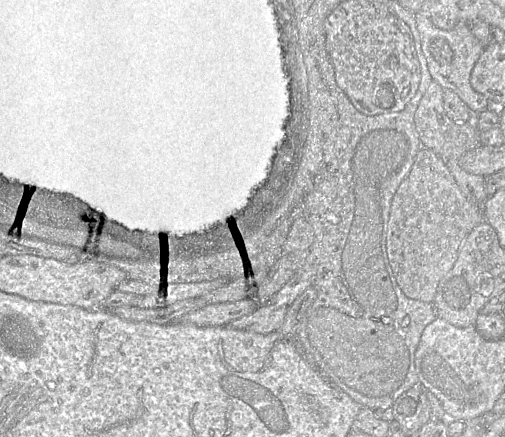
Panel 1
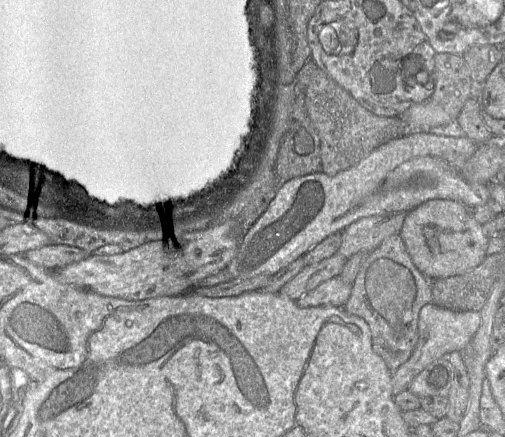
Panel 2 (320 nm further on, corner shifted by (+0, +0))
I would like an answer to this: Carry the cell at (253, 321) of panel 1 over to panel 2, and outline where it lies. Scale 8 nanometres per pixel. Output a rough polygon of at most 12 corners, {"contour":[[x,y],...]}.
{"contour":[[334,277],[296,300],[301,308],[343,307],[352,284]]}

